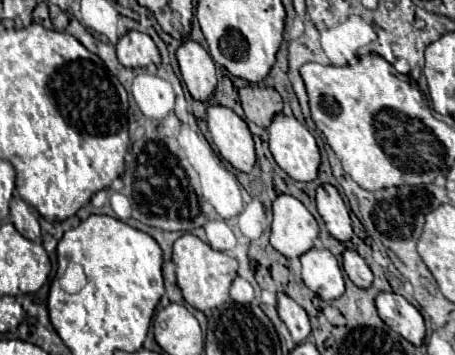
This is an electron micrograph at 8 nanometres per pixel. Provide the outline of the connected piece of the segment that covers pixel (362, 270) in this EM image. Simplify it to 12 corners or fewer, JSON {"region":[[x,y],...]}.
{"region":[[355,250],[343,252],[343,268],[351,282],[367,288],[371,268]]}

